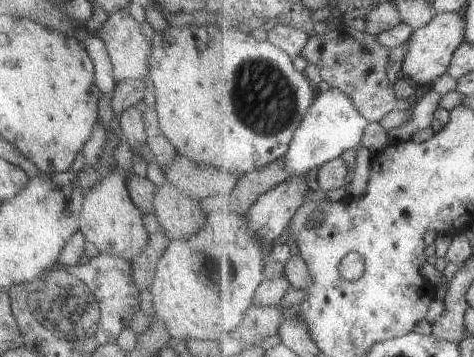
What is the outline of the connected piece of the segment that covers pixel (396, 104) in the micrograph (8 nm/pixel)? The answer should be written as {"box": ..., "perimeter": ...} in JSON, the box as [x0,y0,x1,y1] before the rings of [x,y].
{"box":[302,23,431,122],"perimeter":[[[348,23],[332,28],[323,35],[312,35],[302,51],[302,56],[319,69],[323,80],[328,82],[331,88],[351,96],[369,122],[380,122],[392,110],[413,109],[431,88],[415,85],[414,94],[410,98],[401,99],[395,88],[396,82],[392,82],[386,74],[388,48],[376,36],[367,34],[365,30],[354,30]]]}

